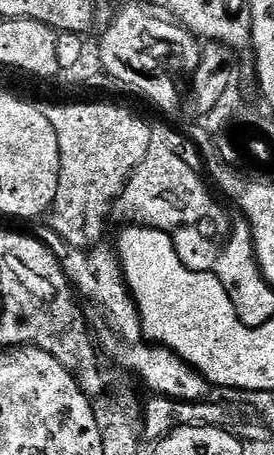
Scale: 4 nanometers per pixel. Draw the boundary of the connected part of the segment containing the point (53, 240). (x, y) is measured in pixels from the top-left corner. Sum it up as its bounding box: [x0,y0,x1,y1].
[35,225,142,344]

